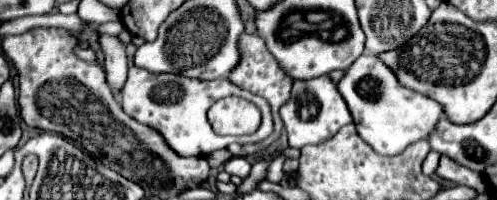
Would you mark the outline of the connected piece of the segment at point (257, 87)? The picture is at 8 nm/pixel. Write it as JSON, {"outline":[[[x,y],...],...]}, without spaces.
{"outline":[[[253,33],[253,35],[243,35],[241,39],[239,39],[239,43],[241,43],[241,53],[243,53],[243,59],[241,59],[241,63],[235,67],[235,71],[231,71],[231,75],[229,75],[229,79],[237,85],[237,87],[243,87],[243,89],[247,89],[247,91],[251,91],[251,93],[255,93],[255,95],[261,95],[263,99],[267,99],[267,103],[271,105],[271,113],[273,113],[273,123],[275,123],[275,129],[273,129],[273,133],[267,137],[267,139],[263,139],[261,143],[253,143],[253,145],[237,145],[237,143],[233,143],[233,145],[229,145],[227,149],[233,153],[233,155],[249,155],[249,153],[255,153],[257,149],[261,149],[261,147],[269,147],[279,135],[281,135],[281,131],[283,131],[283,121],[281,121],[281,117],[279,117],[279,107],[291,97],[291,87],[293,87],[293,81],[279,69],[279,65],[277,65],[277,61],[275,61],[275,57],[267,51],[267,47],[265,47],[265,43],[263,43],[263,39],[257,35],[257,33]]]}

